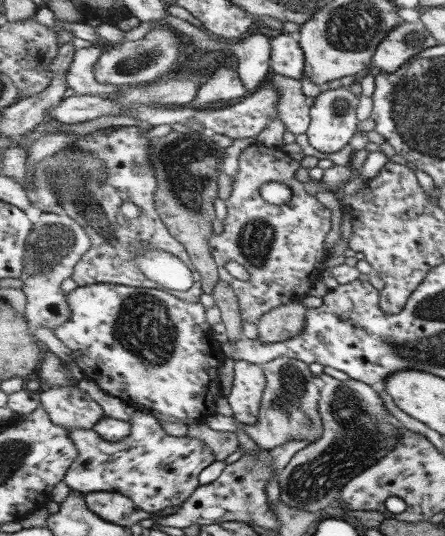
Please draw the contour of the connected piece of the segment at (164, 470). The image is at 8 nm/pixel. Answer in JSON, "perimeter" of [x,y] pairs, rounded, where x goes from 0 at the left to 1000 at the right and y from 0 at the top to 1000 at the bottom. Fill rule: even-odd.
{"perimeter":[[[303,767],[292,810],[267,823],[234,821],[211,800],[173,799],[155,812],[178,836],[178,854],[160,866],[144,899],[160,914],[191,920],[270,918],[326,955],[348,957],[407,946],[449,910],[445,890],[488,851],[456,823],[420,810],[380,813],[335,769]]]}

